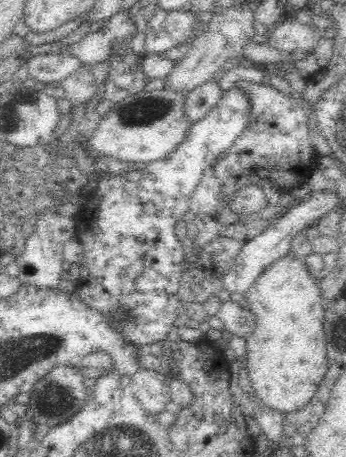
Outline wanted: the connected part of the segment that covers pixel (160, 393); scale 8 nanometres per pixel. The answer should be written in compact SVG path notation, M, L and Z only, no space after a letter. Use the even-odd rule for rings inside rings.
M141 369L132 375L134 398L138 400L141 407L151 415L157 415L165 410L167 403L170 402L168 395L167 376L160 371Z

